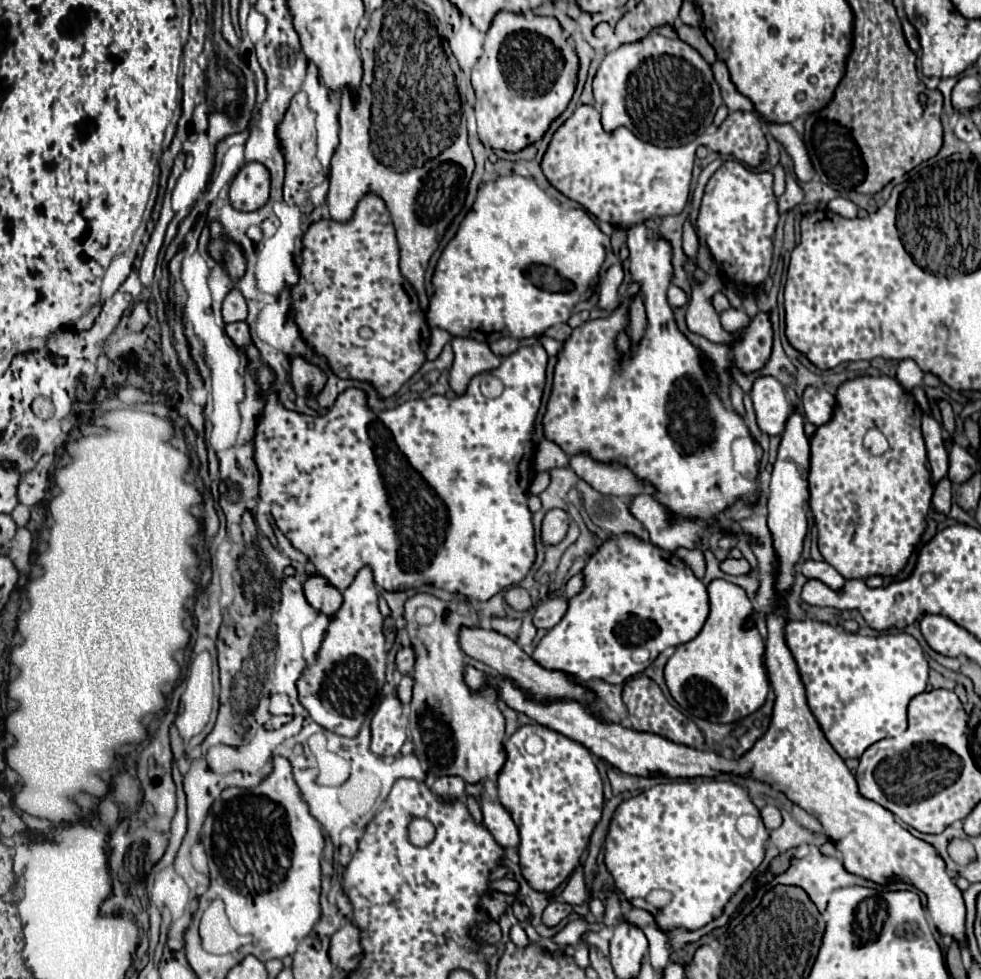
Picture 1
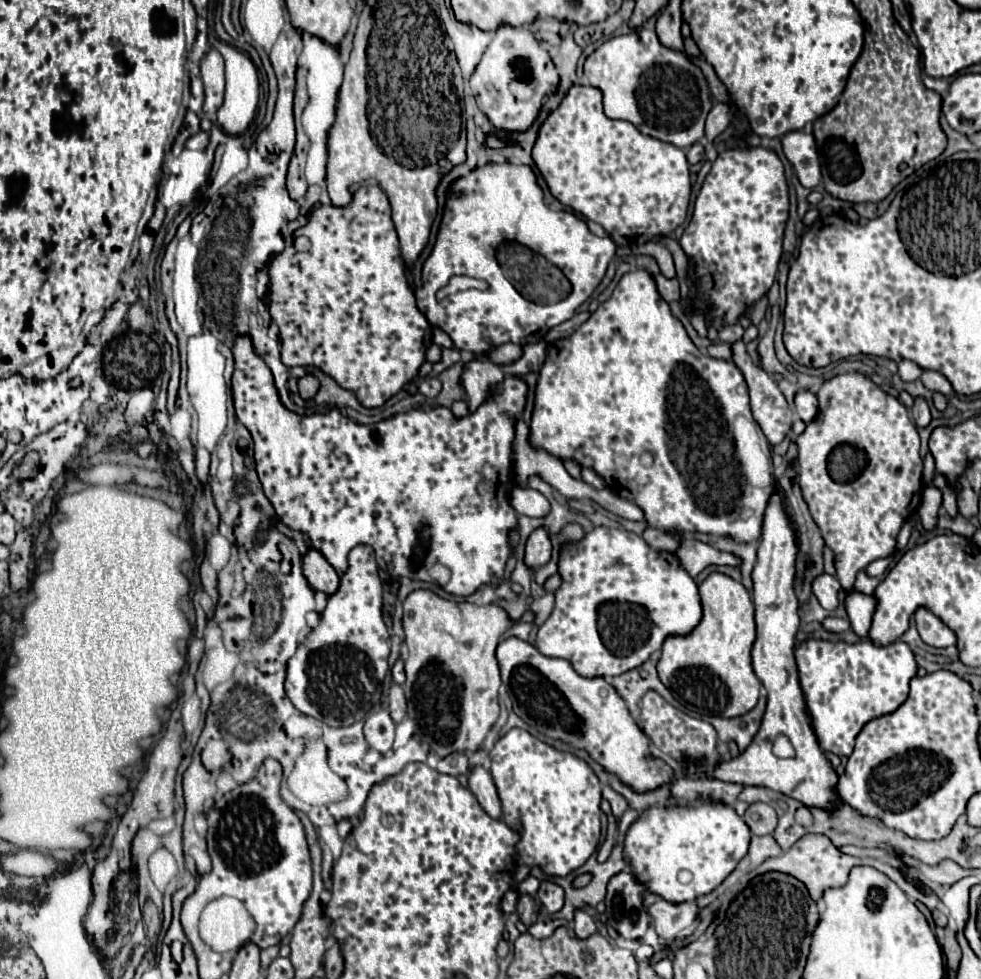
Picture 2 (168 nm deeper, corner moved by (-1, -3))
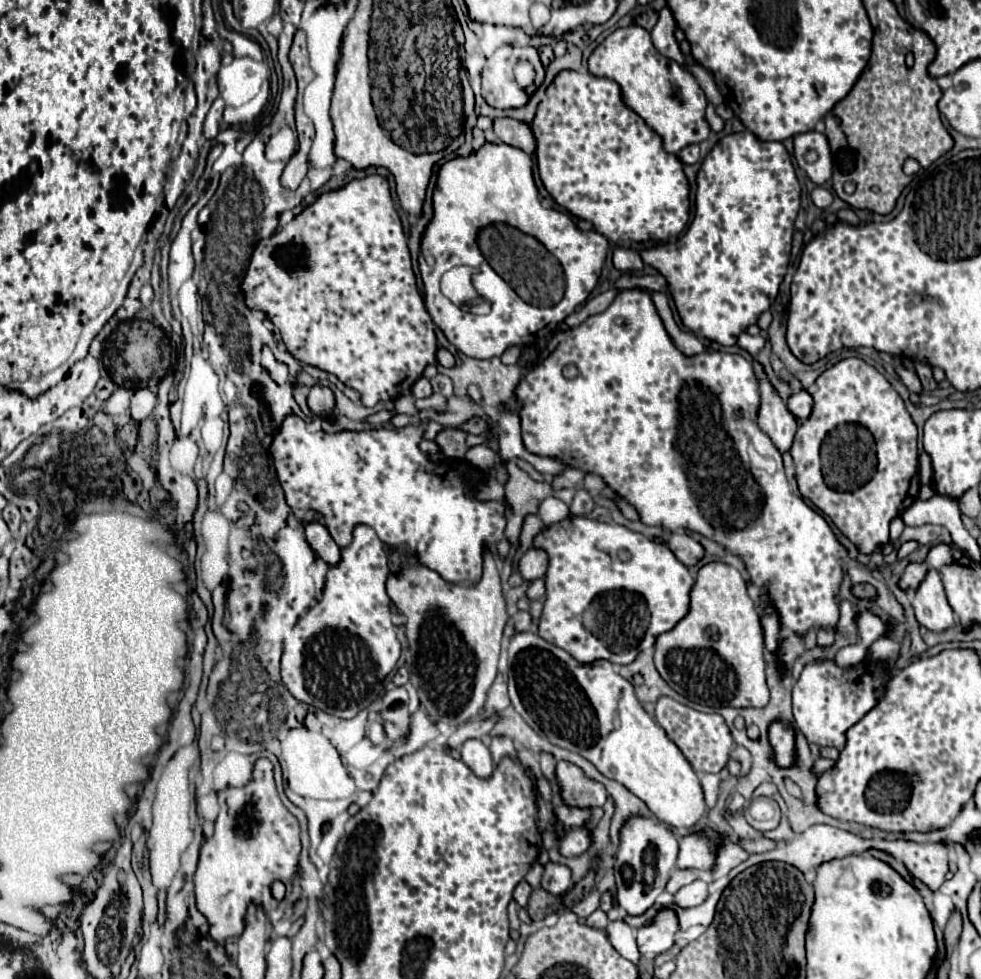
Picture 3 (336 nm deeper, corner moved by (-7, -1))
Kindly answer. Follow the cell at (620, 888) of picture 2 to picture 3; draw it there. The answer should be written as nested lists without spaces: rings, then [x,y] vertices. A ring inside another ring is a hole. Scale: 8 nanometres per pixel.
[[[629,816],[619,830],[619,850],[615,862],[615,898],[627,914],[643,914],[653,906],[655,898],[665,890],[665,884],[675,868],[679,842],[673,830],[657,822],[653,816]]]

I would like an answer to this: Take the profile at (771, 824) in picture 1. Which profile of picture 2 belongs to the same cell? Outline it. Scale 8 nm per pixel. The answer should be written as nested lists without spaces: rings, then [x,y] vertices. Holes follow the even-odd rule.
[[[757,802],[757,804],[751,804],[749,810],[745,812],[745,822],[749,824],[751,832],[753,834],[771,834],[775,828],[777,828],[777,814],[773,810],[771,804],[763,804],[763,802]],[[753,816],[759,816],[759,818],[753,818]]]

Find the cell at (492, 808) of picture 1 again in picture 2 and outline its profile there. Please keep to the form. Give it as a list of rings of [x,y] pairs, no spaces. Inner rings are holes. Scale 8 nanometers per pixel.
[[[475,768],[469,772],[469,790],[477,796],[481,808],[491,818],[501,818],[501,800],[497,798],[497,788],[491,774],[485,768]]]

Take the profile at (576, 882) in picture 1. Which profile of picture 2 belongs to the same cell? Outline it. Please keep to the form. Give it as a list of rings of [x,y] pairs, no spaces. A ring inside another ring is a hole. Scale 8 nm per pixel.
[[[575,910],[575,920],[573,920],[573,930],[577,938],[589,938],[591,934],[597,932],[593,918],[585,910]]]

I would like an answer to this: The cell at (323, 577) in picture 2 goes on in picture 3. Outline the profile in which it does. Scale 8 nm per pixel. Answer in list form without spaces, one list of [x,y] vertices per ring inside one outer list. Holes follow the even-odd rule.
[[[311,522],[305,526],[305,534],[307,534],[307,542],[311,544],[311,548],[317,552],[317,556],[321,556],[327,564],[335,566],[341,560],[341,550],[335,544],[335,540],[331,540],[331,534],[327,532],[327,528],[321,522]]]

